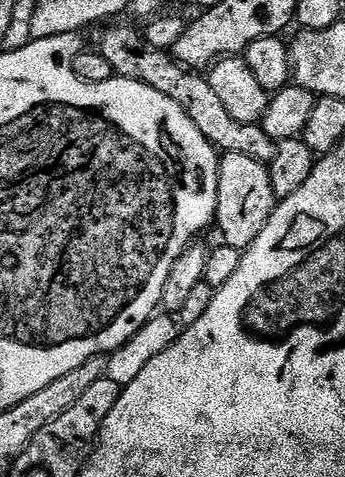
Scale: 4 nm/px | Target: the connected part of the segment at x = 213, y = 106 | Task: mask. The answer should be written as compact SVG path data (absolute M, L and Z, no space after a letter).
M114 26L104 31L100 53L112 64L117 77L135 78L179 102L217 149L252 156L267 164L275 158L278 145L263 125L236 120L203 73L183 66L170 50L159 50L143 31L141 34L134 26Z

